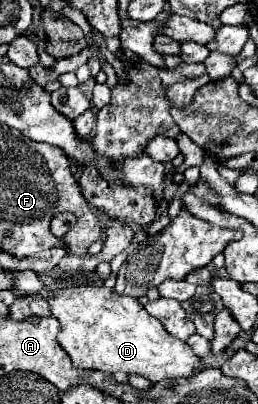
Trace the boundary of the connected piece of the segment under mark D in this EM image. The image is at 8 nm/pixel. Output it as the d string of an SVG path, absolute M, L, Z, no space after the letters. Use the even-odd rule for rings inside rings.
M89 285L51 291L49 305L53 317L61 323L59 345L67 351L75 367L97 369L109 375L137 375L149 379L153 385L189 379L199 371L201 357L197 357L185 341L167 335L163 325L147 315L133 297L119 295L103 285Z

